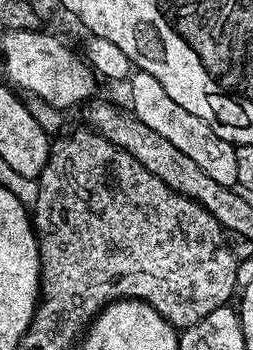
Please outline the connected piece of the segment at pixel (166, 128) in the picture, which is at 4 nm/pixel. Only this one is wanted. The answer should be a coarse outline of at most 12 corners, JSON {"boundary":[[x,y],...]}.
{"boundary":[[156,78],[127,81],[132,115],[219,186],[236,185],[235,145],[183,110]]}

